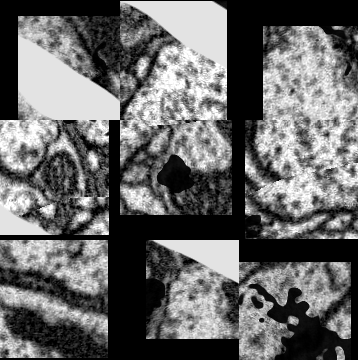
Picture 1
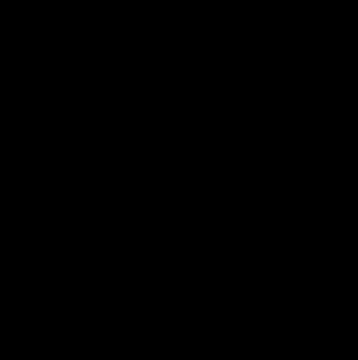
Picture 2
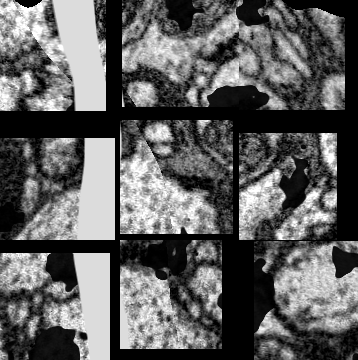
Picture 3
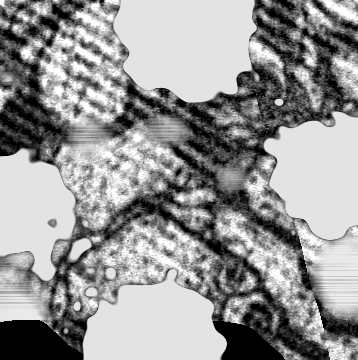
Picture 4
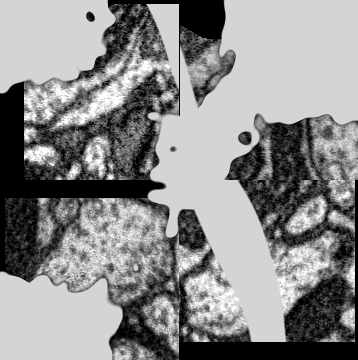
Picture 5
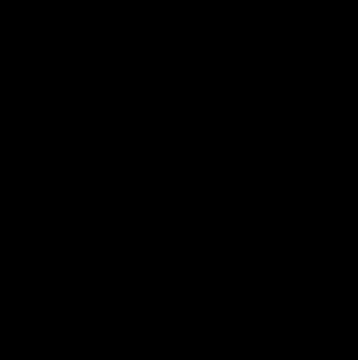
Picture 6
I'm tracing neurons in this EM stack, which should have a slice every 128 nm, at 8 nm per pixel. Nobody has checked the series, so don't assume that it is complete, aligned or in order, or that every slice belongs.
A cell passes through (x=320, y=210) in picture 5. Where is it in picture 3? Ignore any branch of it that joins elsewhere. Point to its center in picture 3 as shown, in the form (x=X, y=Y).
(x=293, y=229)

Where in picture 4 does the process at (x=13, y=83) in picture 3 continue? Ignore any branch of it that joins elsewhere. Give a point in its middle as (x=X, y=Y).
(x=27, y=54)

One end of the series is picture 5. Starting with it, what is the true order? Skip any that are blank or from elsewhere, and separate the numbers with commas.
5, 3, 4, 1

